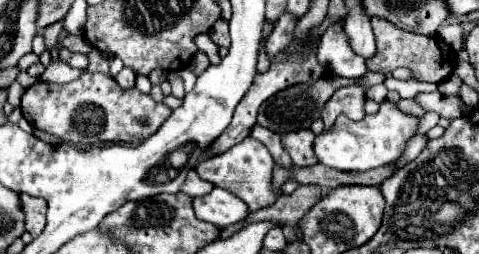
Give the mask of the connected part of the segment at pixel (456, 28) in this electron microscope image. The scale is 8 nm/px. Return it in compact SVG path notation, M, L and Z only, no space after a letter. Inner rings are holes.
M459 23L441 25L437 31L437 37L443 39L447 45L451 45L455 51L459 51L463 45L463 27Z

